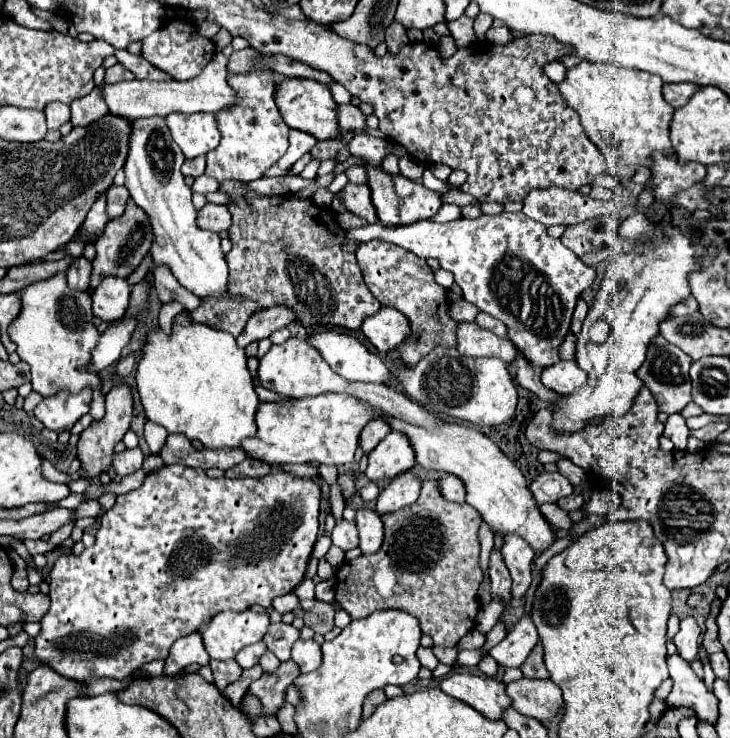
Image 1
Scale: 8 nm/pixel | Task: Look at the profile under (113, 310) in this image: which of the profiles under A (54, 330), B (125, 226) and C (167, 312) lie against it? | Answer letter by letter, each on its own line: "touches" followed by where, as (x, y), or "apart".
A: touches (91, 304)
B: touches (107, 276)
C: apart

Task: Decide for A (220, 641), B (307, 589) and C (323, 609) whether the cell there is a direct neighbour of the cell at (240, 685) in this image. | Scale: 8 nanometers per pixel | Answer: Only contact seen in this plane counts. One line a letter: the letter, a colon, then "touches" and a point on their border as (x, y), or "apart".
A: apart
B: apart
C: apart

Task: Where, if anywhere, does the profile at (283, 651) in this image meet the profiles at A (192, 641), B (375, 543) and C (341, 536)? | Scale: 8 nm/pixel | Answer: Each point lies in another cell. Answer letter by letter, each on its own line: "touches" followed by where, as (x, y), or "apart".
A: apart
B: apart
C: apart

